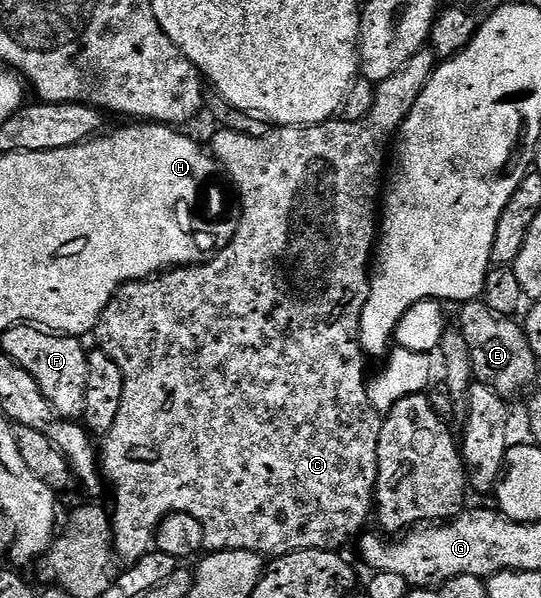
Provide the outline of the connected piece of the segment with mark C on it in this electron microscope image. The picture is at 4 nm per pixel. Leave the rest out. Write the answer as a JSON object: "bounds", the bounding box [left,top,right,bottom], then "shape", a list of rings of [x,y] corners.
{"bounds":[93,51,436,564],"shape":[[[418,51],[402,71],[376,86],[375,107],[369,117],[361,121],[344,123],[342,118],[336,117],[315,127],[276,126],[265,137],[245,137],[245,133],[216,130],[209,150],[238,194],[241,214],[237,233],[206,263],[176,267],[162,275],[127,283],[111,298],[105,313],[101,313],[93,333],[99,338],[99,350],[117,361],[117,369],[121,369],[125,381],[117,421],[102,440],[103,447],[101,443],[101,475],[106,486],[107,483],[111,486],[109,514],[115,554],[122,562],[124,559],[124,564],[135,563],[154,548],[155,530],[163,518],[172,513],[189,513],[189,517],[201,521],[205,533],[203,546],[208,552],[252,551],[264,557],[278,557],[294,551],[339,549],[342,543],[351,538],[352,542],[366,528],[363,526],[367,518],[373,515],[378,442],[384,416],[369,401],[369,375],[363,372],[365,352],[359,343],[359,322],[371,292],[369,268],[377,246],[377,212],[381,207],[379,178],[385,175],[383,147],[392,146],[436,66],[434,51]]]}

